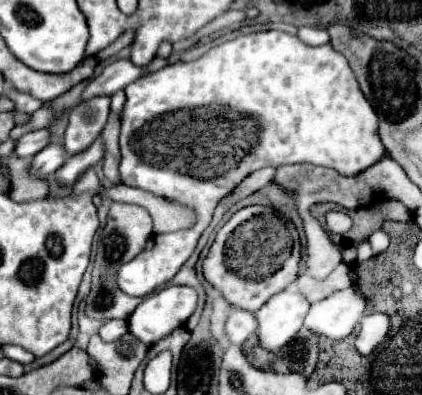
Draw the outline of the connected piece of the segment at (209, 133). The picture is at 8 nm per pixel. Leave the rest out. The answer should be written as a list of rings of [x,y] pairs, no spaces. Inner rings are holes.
[[[280,30],[238,36],[210,48],[198,60],[176,62],[158,72],[144,74],[126,86],[126,104],[120,122],[122,184],[172,198],[198,212],[198,222],[192,228],[152,236],[146,250],[118,270],[116,284],[128,296],[146,296],[172,280],[192,256],[198,238],[212,220],[216,204],[254,170],[310,162],[334,168],[344,176],[356,176],[386,154],[378,136],[376,112],[364,98],[346,58],[330,44],[308,46],[298,36]]]

